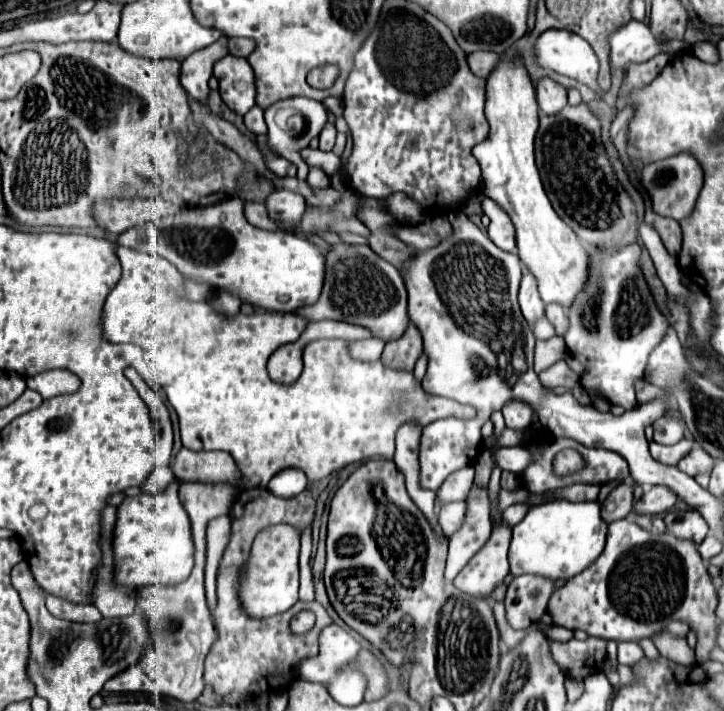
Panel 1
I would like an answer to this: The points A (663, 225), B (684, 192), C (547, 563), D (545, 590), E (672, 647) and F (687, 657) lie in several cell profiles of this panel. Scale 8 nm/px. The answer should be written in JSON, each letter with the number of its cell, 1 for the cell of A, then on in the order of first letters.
{"A":1,"B":2,"C":3,"D":4,"E":5,"F":5}

